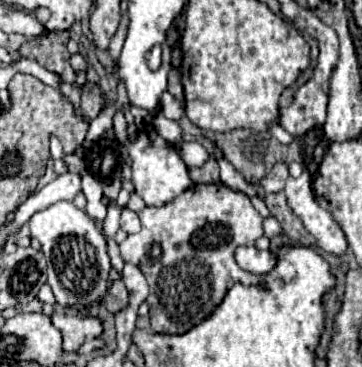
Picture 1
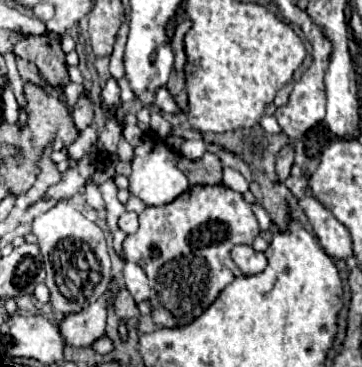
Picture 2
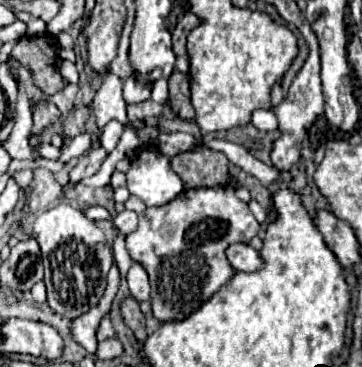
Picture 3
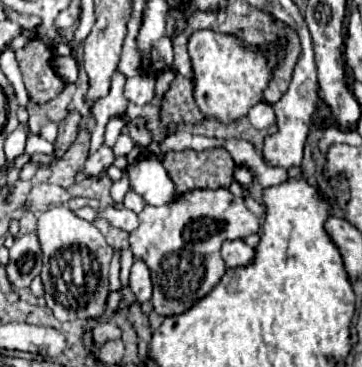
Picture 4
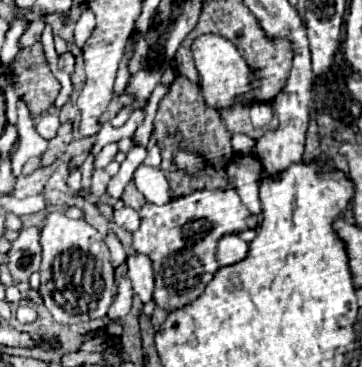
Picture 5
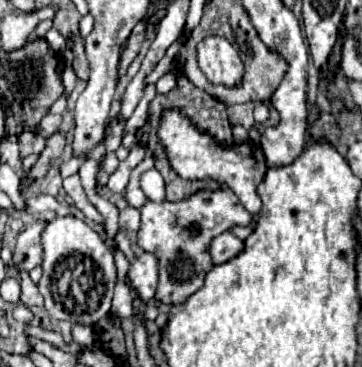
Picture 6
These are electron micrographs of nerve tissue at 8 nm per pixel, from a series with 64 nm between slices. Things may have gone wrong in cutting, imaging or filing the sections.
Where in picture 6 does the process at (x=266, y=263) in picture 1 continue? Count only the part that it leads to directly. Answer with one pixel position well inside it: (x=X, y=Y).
(x=226, y=246)

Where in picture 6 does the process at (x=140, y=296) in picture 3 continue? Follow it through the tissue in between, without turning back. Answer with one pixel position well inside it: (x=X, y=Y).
(x=143, y=271)

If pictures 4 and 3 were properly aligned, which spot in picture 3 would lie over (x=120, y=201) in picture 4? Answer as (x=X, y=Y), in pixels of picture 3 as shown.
(x=120, y=201)

